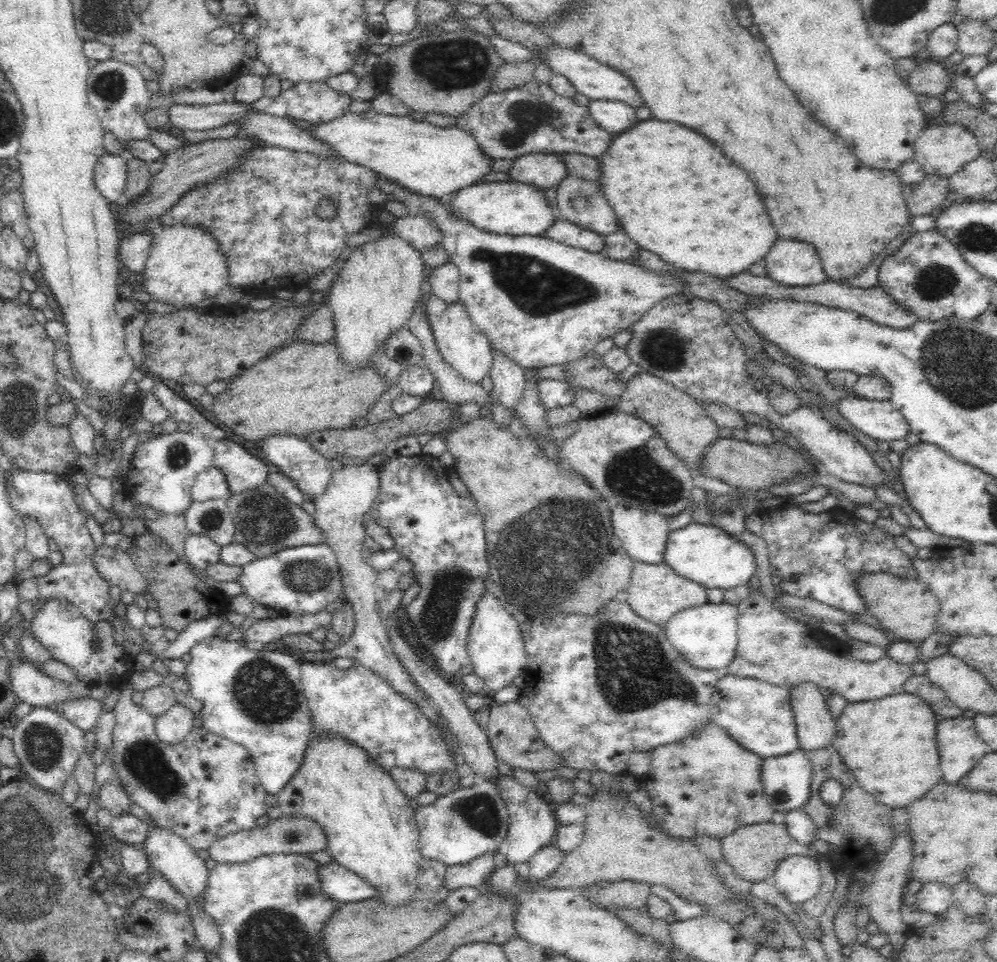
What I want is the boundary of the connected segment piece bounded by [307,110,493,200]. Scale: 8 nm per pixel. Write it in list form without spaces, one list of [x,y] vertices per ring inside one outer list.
[[[372,110],[355,114],[349,111],[338,119],[311,125],[307,132],[314,139],[320,139],[328,147],[332,147],[344,160],[377,172],[380,176],[393,180],[394,183],[415,193],[439,200],[448,199],[460,188],[480,183],[480,180],[490,172],[490,164],[493,162],[492,158],[482,153],[476,139],[464,132],[464,129],[437,127],[429,121],[416,121],[410,115],[392,116],[392,114],[378,114]]]

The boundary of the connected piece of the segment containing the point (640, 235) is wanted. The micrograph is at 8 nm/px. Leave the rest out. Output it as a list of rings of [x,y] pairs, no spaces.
[[[655,119],[639,121],[628,130],[614,134],[597,160],[600,174],[596,182],[616,214],[619,230],[642,250],[658,254],[674,268],[722,278],[734,276],[765,259],[776,242],[776,230],[770,224],[752,178],[690,128]]]

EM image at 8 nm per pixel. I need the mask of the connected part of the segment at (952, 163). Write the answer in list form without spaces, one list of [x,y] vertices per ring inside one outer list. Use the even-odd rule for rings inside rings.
[[[938,120],[929,121],[915,142],[914,156],[926,175],[938,175],[949,178],[971,160],[981,155],[976,137],[960,124],[944,124]]]

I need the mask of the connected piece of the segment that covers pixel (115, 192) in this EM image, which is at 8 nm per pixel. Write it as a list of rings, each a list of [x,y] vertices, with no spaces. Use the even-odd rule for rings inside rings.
[[[104,153],[96,163],[93,176],[98,193],[109,203],[121,201],[127,174],[128,169],[123,157]]]

